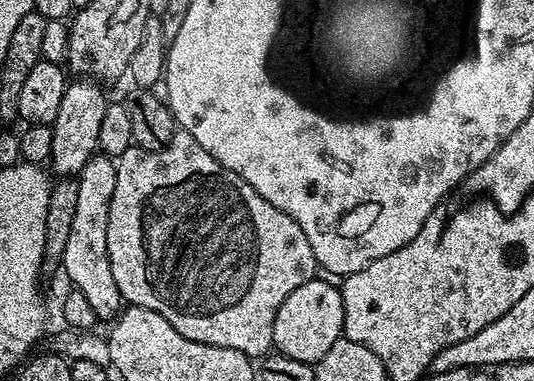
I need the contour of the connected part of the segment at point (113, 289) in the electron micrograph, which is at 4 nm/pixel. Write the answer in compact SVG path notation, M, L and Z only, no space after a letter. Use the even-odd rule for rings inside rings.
M96 154L84 162L76 179L76 218L72 218L72 234L68 234L68 246L64 246L60 268L66 271L67 278L74 283L71 284L73 291L84 294L84 299L92 305L92 314L96 314L99 321L110 322L124 307L120 286L116 286L116 278L112 274L112 262L108 262L106 229L106 215L116 190L116 163L105 154Z

